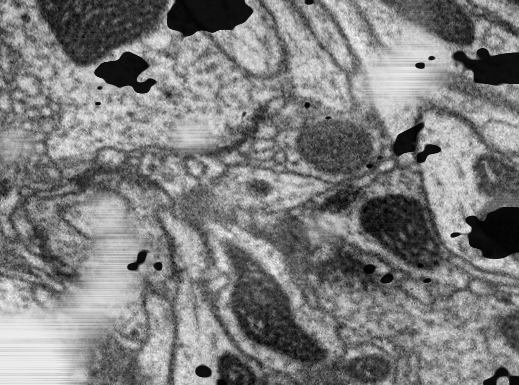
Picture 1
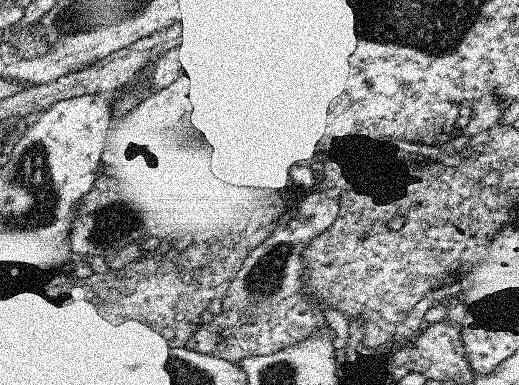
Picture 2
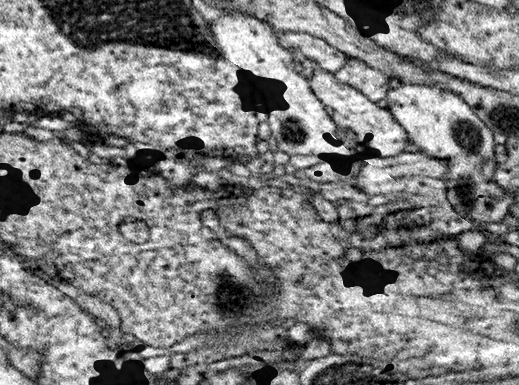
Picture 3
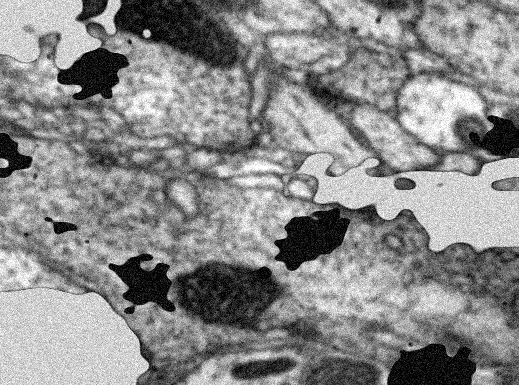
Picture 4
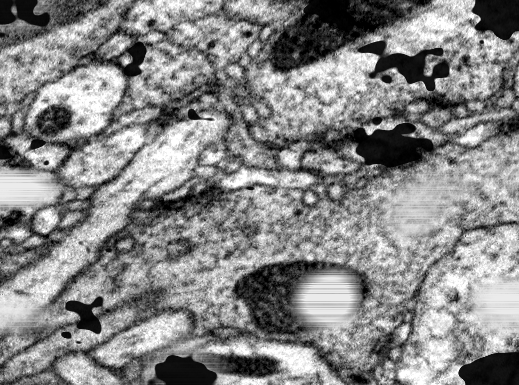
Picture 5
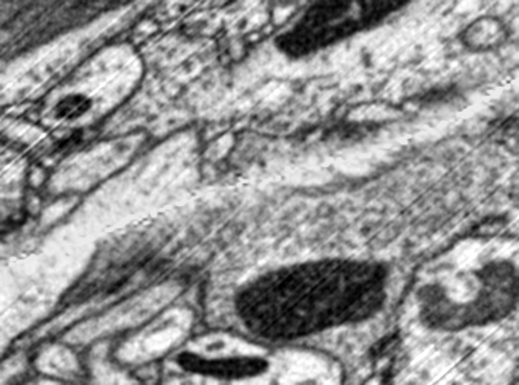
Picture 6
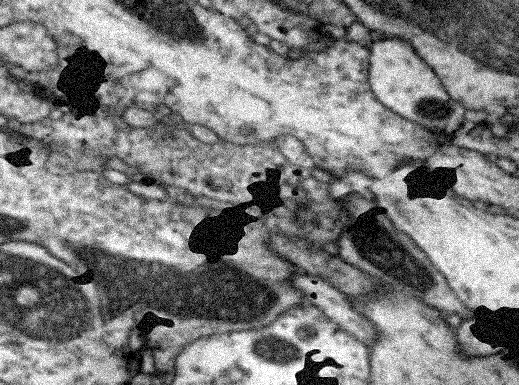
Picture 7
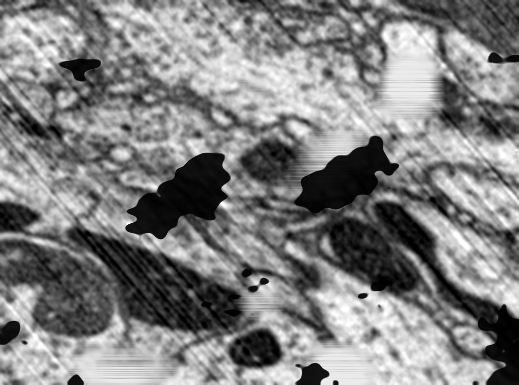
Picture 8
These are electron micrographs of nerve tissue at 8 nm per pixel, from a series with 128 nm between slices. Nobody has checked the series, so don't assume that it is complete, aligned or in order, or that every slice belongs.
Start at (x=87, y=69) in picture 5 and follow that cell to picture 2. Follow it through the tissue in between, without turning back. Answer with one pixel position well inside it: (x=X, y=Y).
(x=28, y=212)

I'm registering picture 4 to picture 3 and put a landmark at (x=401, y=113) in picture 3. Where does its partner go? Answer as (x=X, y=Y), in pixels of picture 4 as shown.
(x=410, y=119)

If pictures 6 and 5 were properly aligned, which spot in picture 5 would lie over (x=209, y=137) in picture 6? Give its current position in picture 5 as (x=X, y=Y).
(x=199, y=141)

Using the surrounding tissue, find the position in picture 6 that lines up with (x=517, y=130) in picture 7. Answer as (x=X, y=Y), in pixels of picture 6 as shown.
(x=26, y=134)

